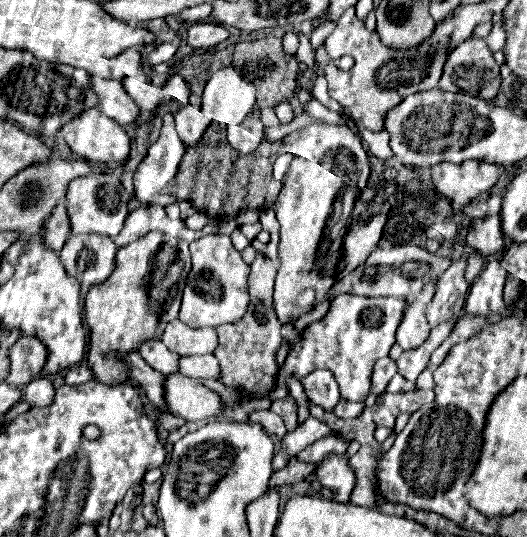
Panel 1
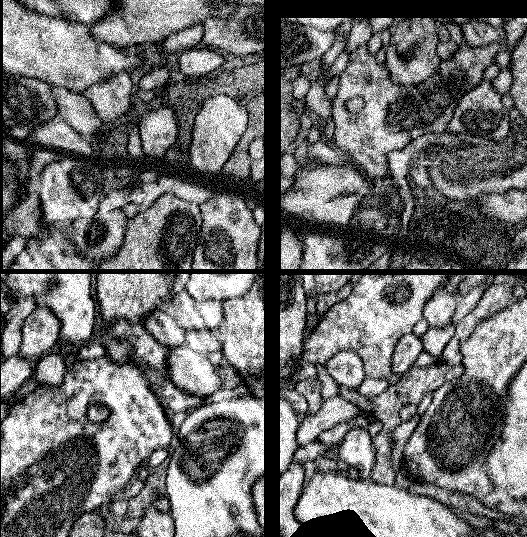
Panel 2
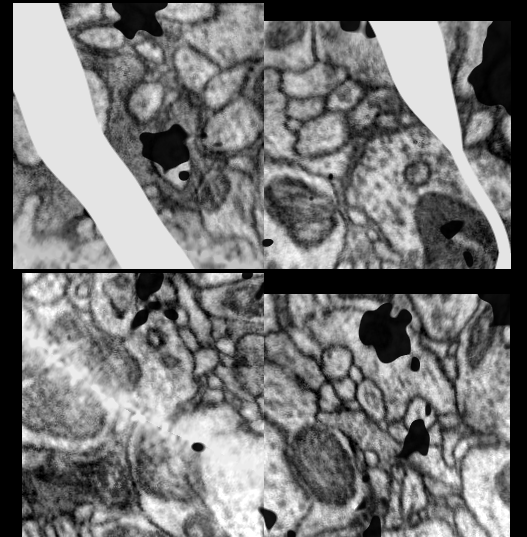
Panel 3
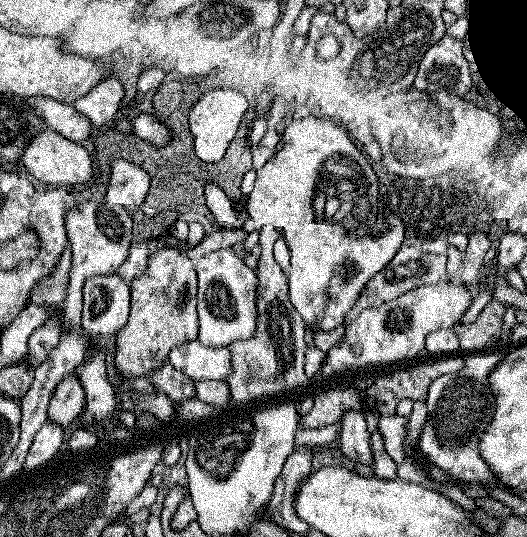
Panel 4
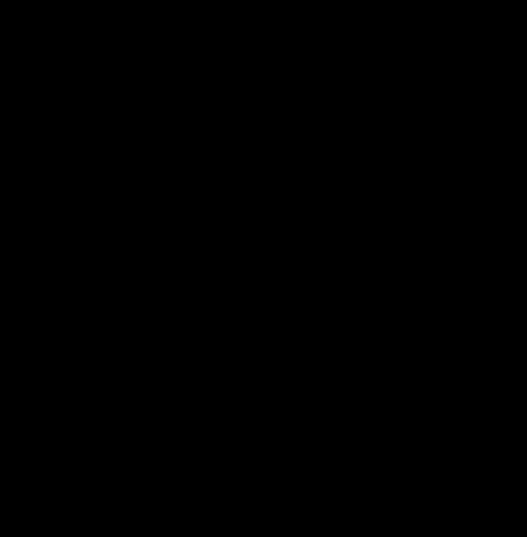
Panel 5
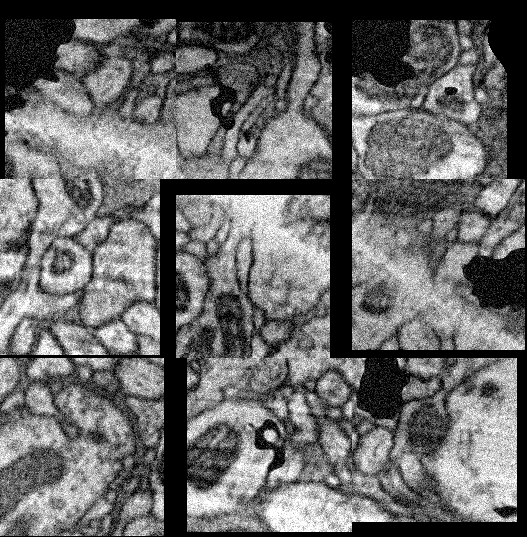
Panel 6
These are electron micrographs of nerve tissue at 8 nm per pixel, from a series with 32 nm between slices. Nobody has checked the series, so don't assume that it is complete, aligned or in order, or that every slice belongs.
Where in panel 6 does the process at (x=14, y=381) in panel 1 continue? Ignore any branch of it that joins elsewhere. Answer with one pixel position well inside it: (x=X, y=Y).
(x=22, y=344)

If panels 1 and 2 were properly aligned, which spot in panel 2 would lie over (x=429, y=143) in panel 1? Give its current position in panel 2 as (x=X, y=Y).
(x=472, y=172)

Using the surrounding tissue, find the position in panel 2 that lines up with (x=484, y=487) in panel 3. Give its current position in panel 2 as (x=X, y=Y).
(x=256, y=435)

